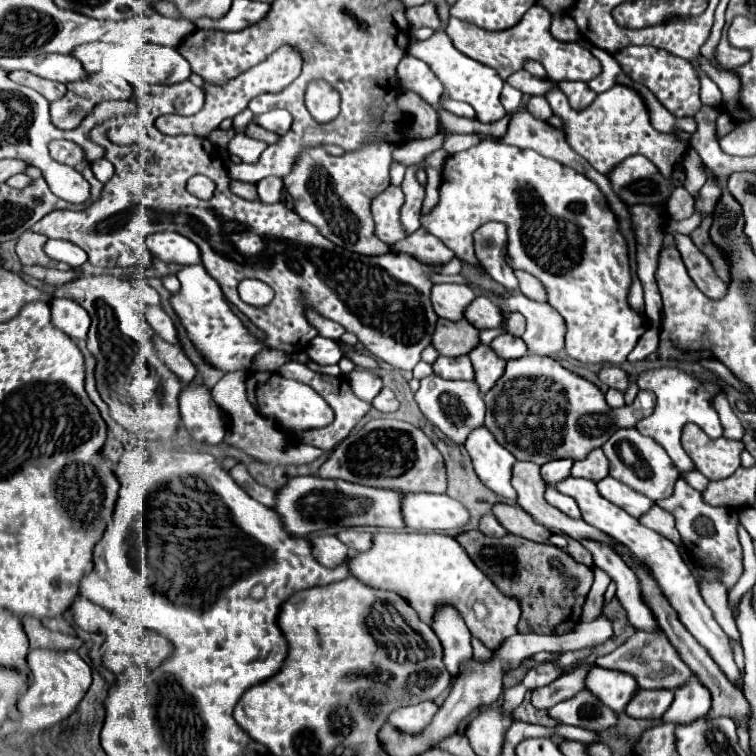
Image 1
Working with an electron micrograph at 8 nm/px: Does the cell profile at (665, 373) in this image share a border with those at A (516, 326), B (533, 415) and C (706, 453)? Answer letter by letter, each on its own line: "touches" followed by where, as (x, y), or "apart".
A: apart
B: touches (654, 406)
C: touches (702, 431)

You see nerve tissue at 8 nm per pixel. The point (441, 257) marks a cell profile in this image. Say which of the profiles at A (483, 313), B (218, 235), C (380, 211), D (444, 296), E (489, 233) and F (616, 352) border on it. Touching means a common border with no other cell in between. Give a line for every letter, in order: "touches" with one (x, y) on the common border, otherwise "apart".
A: apart
B: touches (416, 257)
C: touches (399, 241)
D: apart
E: apart
F: touches (439, 239)

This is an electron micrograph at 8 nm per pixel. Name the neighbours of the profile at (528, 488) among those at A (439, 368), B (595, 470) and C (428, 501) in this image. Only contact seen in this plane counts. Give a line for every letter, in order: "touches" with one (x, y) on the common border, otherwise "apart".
A: apart
B: apart
C: apart

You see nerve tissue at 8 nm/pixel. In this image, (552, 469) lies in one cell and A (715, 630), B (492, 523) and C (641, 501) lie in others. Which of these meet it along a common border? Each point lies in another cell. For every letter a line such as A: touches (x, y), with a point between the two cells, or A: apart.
A: touches (562, 480)
B: apart
C: apart

